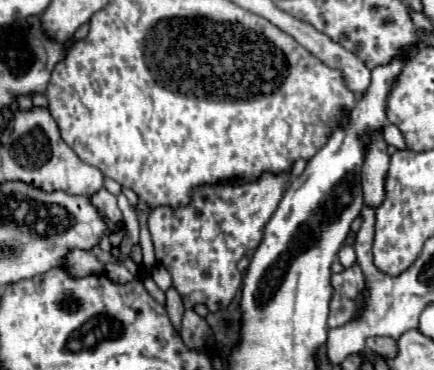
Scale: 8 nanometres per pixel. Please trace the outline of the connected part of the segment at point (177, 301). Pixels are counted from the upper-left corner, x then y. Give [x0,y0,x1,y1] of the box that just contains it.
[166,287,184,329]

